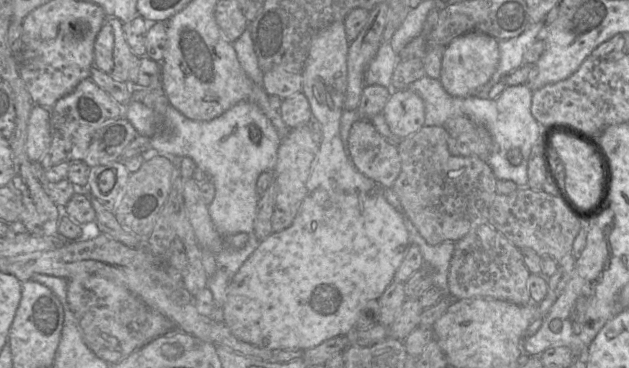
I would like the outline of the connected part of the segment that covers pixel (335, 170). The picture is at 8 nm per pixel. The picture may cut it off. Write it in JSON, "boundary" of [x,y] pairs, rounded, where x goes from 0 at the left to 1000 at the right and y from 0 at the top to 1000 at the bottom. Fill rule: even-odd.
{"boundary":[[[547,54],[533,57],[494,111],[479,196],[480,250],[491,272],[496,329],[506,329],[510,342],[512,380],[486,497],[490,524],[466,606],[415,652],[385,717],[369,758],[355,829],[355,875],[369,908],[417,946],[486,951],[553,905],[583,821],[599,815],[625,766],[626,745],[653,668],[641,576],[617,552],[609,508],[563,454],[542,378],[541,326],[553,228],[555,122]]]}

